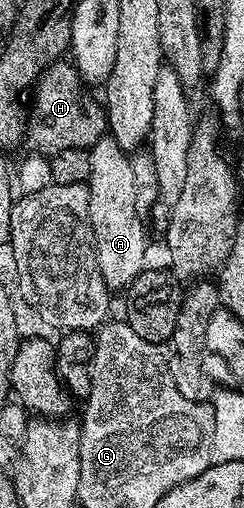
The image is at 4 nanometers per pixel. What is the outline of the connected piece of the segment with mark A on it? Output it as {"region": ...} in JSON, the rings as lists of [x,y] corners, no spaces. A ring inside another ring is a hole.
{"region":[[[109,134],[88,149],[90,179],[88,187],[88,214],[94,253],[100,274],[111,290],[125,289],[147,267],[146,232],[142,229],[143,217],[136,212],[136,186],[132,183],[130,156]]]}

